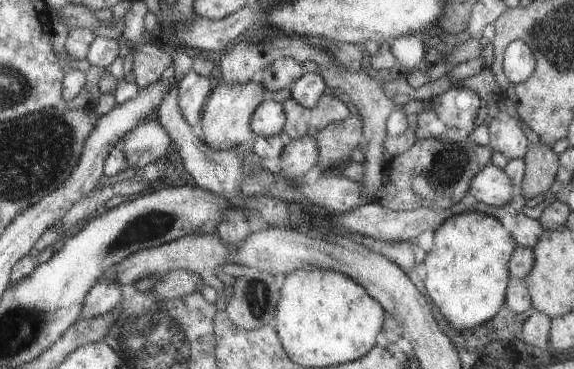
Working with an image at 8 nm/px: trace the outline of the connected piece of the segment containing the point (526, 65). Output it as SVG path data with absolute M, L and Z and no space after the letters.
M516 39L507 45L502 59L502 69L511 83L525 81L533 73L535 66L535 54L526 41Z

